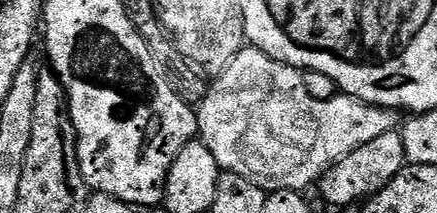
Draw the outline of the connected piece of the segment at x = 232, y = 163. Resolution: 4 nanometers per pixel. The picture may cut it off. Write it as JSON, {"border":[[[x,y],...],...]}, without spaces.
{"border":[[[250,45],[244,46],[243,51],[237,53],[237,57],[233,57],[233,61],[229,61],[229,65],[223,70],[222,75],[214,76],[213,82],[207,88],[206,97],[197,104],[197,118],[199,121],[198,138],[209,149],[209,153],[213,153],[213,157],[217,157],[217,165],[220,172],[237,173],[241,177],[253,181],[263,191],[268,193],[273,191],[306,192],[306,187],[310,183],[311,186],[318,184],[323,172],[337,161],[341,161],[341,157],[345,157],[349,153],[353,153],[353,149],[373,141],[373,137],[381,137],[381,133],[389,133],[396,130],[401,123],[400,112],[385,107],[374,107],[368,103],[361,102],[360,99],[352,99],[351,96],[342,93],[335,94],[329,101],[317,101],[313,97],[309,97],[308,91],[305,90],[305,81],[300,68],[291,67],[287,63],[277,61],[273,57],[266,55],[264,51],[258,51],[256,47]]]}

